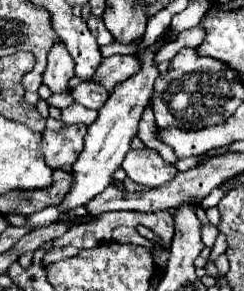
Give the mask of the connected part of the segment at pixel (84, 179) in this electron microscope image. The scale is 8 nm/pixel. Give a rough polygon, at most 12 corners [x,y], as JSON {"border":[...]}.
{"border":[[158,69],[116,85],[88,127],[62,203],[26,217],[46,227],[112,183],[138,133]]}

